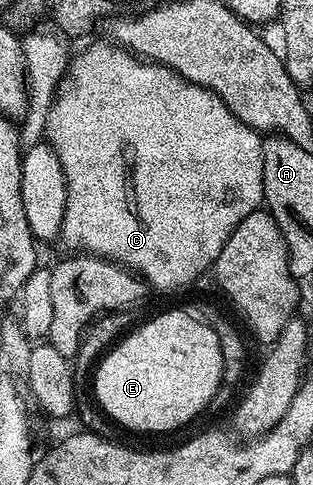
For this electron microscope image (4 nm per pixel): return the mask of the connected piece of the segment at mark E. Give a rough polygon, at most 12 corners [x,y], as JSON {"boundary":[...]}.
{"boundary":[[165,311],[105,352],[95,403],[173,431],[223,387],[219,337]]}

